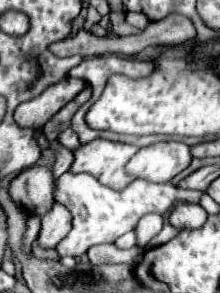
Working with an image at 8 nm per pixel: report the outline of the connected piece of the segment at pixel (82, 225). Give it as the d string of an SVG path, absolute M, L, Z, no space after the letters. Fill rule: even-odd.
M65 172L63 176L59 176L63 180L59 180L59 188L55 192L55 200L63 202L71 214L73 214L73 228L71 232L55 246L57 254L63 256L73 256L79 258L83 254L87 254L87 250L95 244L107 244L107 242L115 242L119 236L123 236L125 232L135 230L137 222L145 216L145 214L165 214L175 202L199 202L201 192L193 192L193 190L181 190L177 186L167 184L151 184L147 180L133 180L127 188L115 192L107 186L103 186L99 180L95 180L91 174L71 174Z

